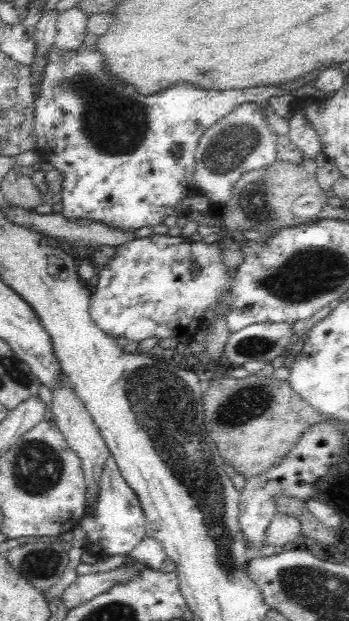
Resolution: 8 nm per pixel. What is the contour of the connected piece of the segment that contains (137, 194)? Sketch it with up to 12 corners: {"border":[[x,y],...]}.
{"border":[[94,46],[32,81],[35,150],[70,221],[138,230],[201,195],[204,132],[282,96],[144,96]]}

